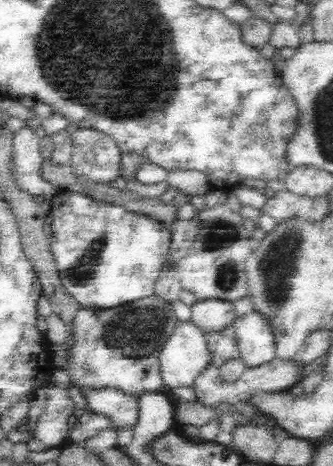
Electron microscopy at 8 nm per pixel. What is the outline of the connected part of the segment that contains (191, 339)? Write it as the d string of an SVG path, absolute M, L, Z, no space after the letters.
M176 321L157 357L164 389L174 390L195 383L196 376L209 361L209 351L205 339L205 332L200 331L190 321Z

